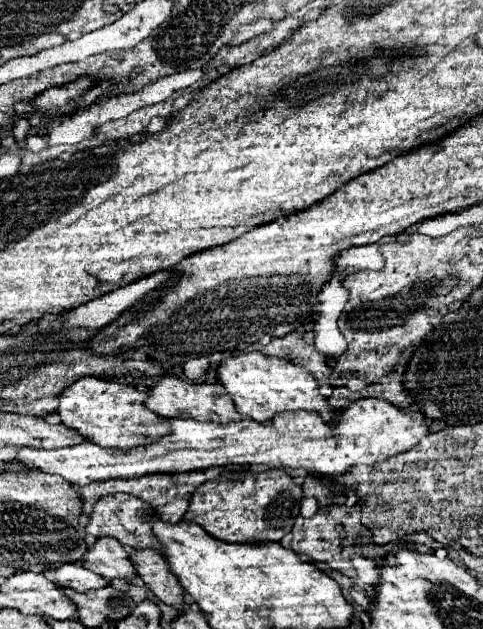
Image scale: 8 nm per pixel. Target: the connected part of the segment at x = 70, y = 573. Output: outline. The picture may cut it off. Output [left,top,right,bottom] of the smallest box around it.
[56,564,110,592]

